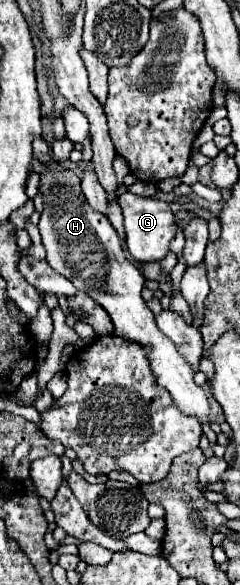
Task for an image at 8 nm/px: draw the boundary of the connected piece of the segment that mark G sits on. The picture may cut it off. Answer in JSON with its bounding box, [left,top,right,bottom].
[119,193,177,261]

